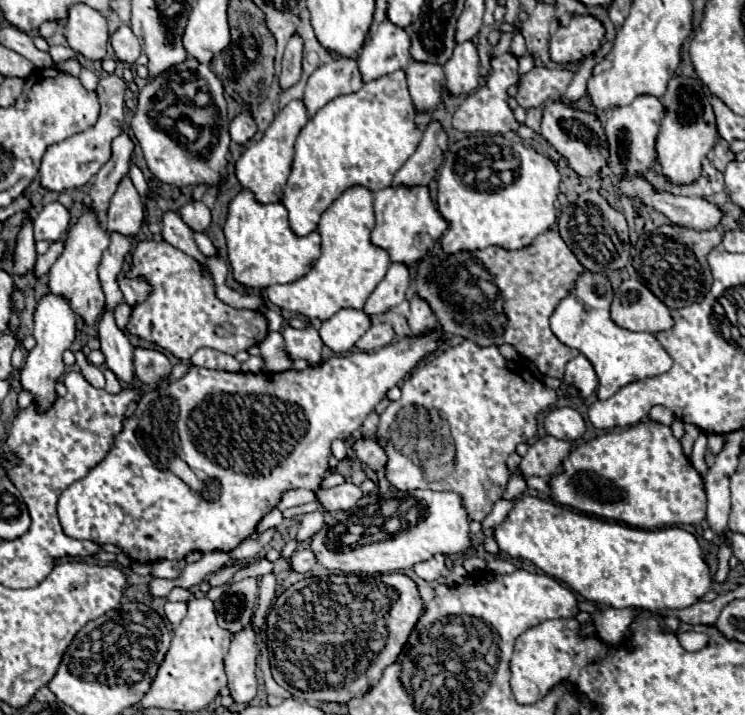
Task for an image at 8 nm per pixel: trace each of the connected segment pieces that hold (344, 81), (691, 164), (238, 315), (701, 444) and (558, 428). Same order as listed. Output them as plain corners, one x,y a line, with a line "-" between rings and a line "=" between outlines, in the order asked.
332,60
318,68
306,84
304,90
304,106
308,116
314,116
320,108
324,108
330,100
354,94
362,88
358,62
356,60
=
672,76
664,96
664,108
666,108
666,116
662,120
662,128
656,140
660,170
676,184
694,182
700,176
702,160
706,158
708,150
716,144
718,138
714,112
710,102
706,100
700,80
686,76
=
140,242
132,252
132,264
126,270
126,278
144,278
150,286
148,298
132,308
126,332
154,342
182,362
188,362
192,354
204,346
236,356
238,352
260,344
268,334
262,312
236,310
220,302
214,296
212,276
202,276
198,262
168,242
=
700,432
700,436
698,436
696,442
694,442
694,452
692,452
694,468
696,468
700,474
706,474
706,472
708,472
706,462
704,462
704,454
706,454
706,434
=
556,408
556,410
552,410
546,416
544,428
554,438
566,440
566,442
576,442
586,432
586,424
574,408

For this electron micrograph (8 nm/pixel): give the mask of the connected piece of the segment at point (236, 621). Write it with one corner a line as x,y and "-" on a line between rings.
244,578
240,582
234,582
214,602
214,608
218,624
226,628
230,634
238,634
250,624
258,608
258,580

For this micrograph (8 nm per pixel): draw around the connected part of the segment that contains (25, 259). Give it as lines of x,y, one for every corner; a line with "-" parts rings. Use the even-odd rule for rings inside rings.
26,220
20,234
18,234
18,242
14,248
14,272
16,274
26,274
36,264
34,242
36,240
32,236
32,222

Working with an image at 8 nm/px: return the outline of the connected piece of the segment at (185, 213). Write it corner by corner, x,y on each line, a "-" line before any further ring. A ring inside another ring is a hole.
188,202
178,210
178,216
194,230
194,232
206,232
210,226
210,210
204,202

